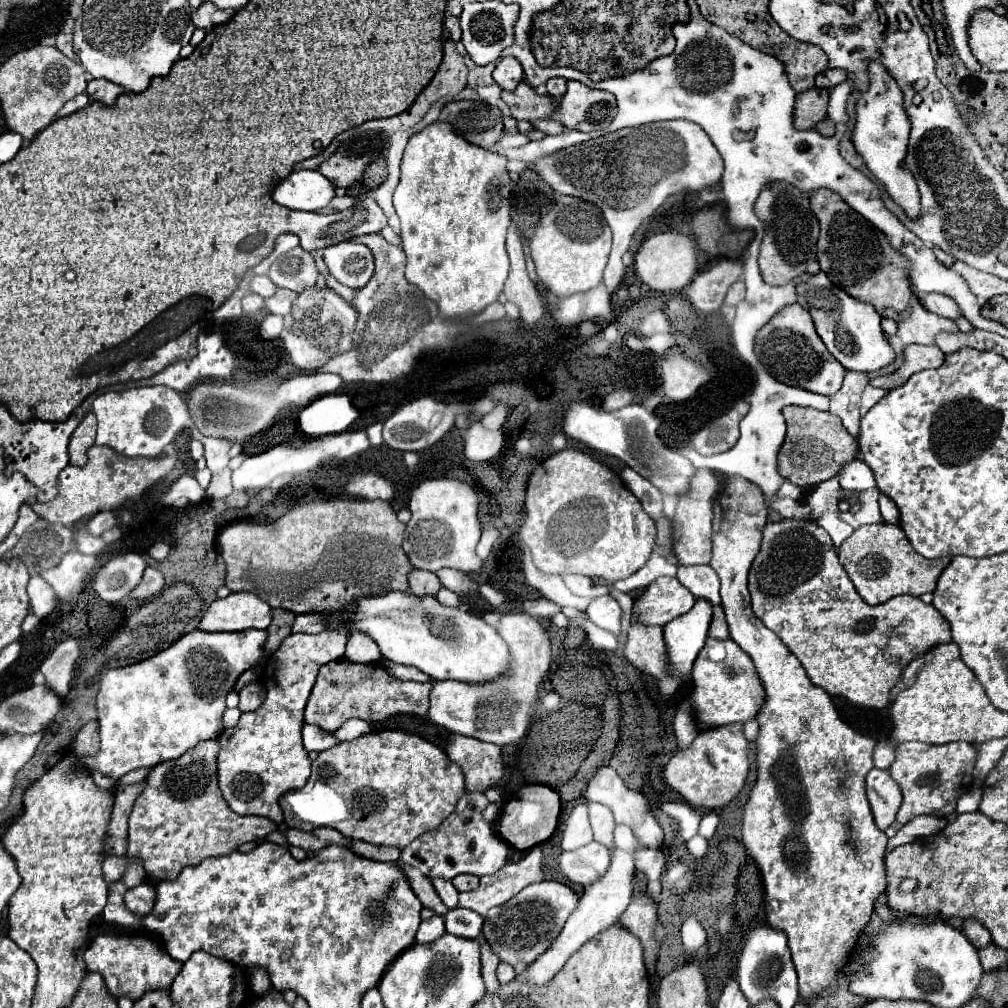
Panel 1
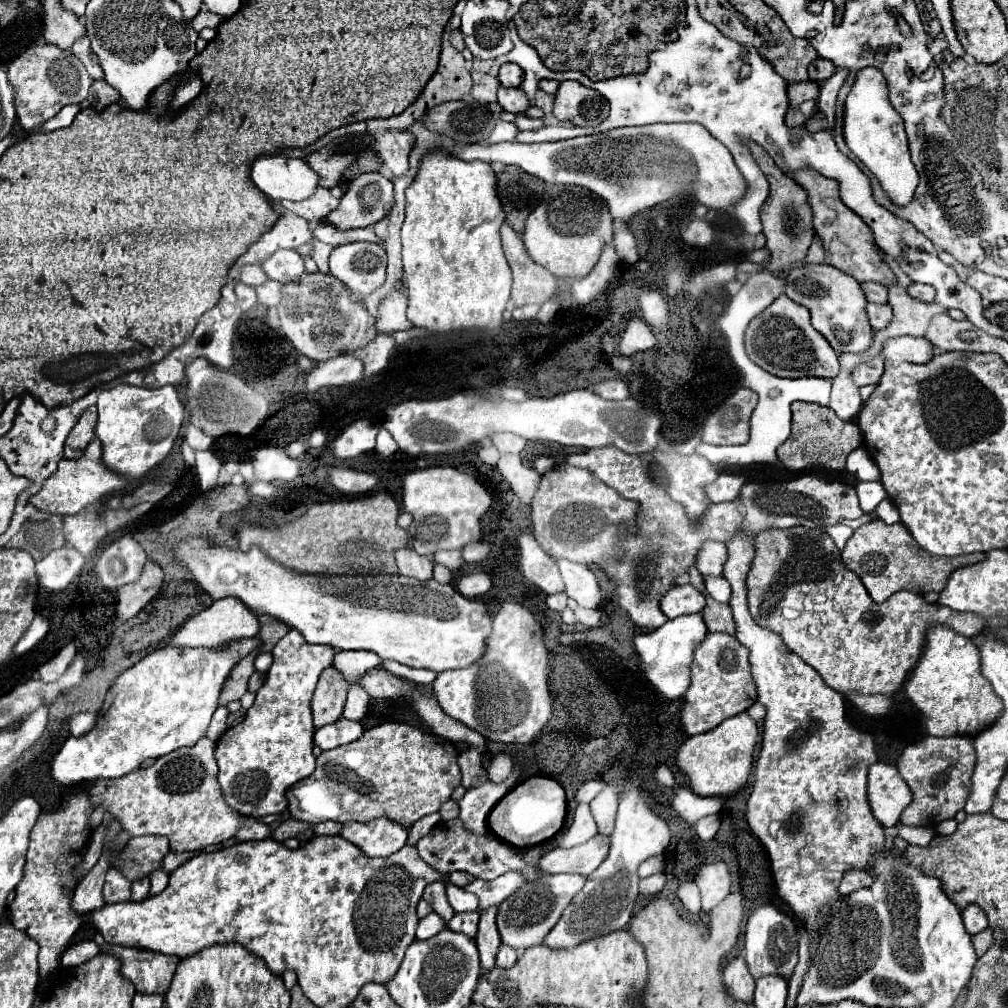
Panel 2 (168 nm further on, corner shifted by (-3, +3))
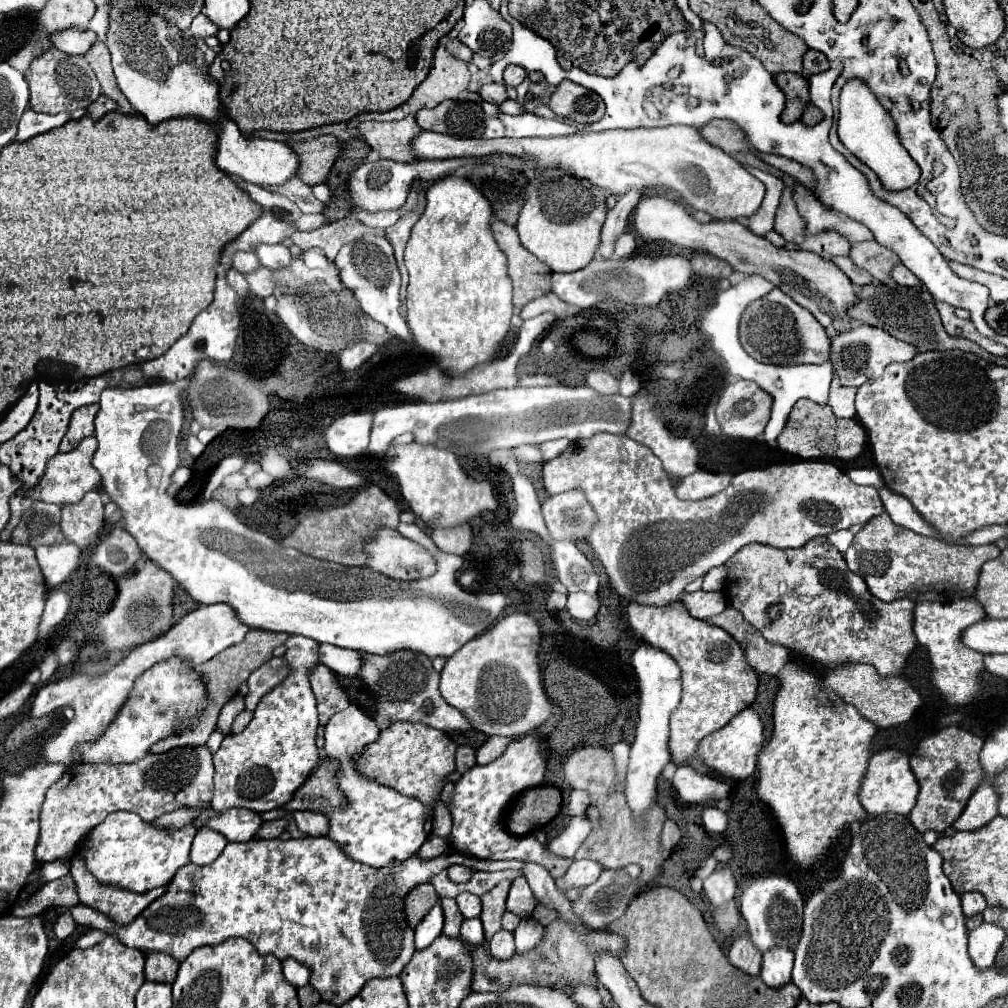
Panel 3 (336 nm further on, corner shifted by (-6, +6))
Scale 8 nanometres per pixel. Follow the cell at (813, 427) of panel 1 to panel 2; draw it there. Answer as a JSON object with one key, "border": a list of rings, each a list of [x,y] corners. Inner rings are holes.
{"border":[[[795,401],[791,405],[793,411],[793,425],[789,439],[777,449],[779,461],[789,471],[843,471],[847,455],[861,447],[863,435],[853,421],[841,421],[829,407]]]}

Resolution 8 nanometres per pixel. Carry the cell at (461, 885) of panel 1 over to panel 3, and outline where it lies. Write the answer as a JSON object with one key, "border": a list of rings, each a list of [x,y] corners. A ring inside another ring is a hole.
{"border":[[[454,864],[454,866],[448,868],[448,878],[450,878],[452,882],[466,882],[466,880],[470,880],[470,876],[472,876],[472,870],[466,868],[466,866]]]}

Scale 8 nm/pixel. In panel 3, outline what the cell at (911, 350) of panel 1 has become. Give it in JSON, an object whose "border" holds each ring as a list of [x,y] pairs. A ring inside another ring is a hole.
{"border":[[[860,324],[860,326],[854,326],[848,332],[838,332],[832,338],[830,362],[832,362],[834,374],[840,378],[842,386],[856,386],[858,388],[862,382],[876,378],[888,364],[906,362],[916,352],[918,350],[912,344],[906,344],[902,340],[894,340],[894,336],[882,332],[882,328]]]}

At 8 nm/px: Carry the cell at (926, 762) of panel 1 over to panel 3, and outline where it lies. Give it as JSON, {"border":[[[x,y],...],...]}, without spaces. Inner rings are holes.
{"border":[[[948,726],[938,734],[920,742],[918,750],[910,758],[912,772],[916,774],[916,780],[920,784],[920,794],[916,806],[908,814],[910,822],[918,832],[922,834],[928,830],[944,832],[962,814],[970,796],[984,780],[984,770],[980,766],[982,744],[984,744],[982,738],[958,726]]]}

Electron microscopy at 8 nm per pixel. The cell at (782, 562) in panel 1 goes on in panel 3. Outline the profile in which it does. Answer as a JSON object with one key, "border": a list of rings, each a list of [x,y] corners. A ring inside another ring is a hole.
{"border":[[[814,538],[800,550],[778,550],[764,544],[750,544],[734,554],[726,566],[728,576],[724,590],[728,604],[740,610],[744,620],[758,628],[766,640],[792,648],[826,668],[842,662],[866,662],[882,676],[896,676],[902,674],[910,652],[916,648],[916,636],[912,630],[914,604],[908,598],[886,604],[872,596],[862,576],[848,570],[844,556],[828,542],[828,538]]]}

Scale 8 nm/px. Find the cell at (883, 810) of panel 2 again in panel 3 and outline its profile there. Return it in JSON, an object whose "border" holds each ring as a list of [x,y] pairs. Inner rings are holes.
{"border":[[[888,748],[888,750],[876,752],[868,760],[868,770],[866,770],[866,774],[864,774],[862,782],[860,782],[858,796],[860,796],[860,804],[870,814],[894,812],[894,814],[906,816],[916,804],[918,790],[920,790],[920,786],[916,782],[916,776],[914,776],[912,768],[910,768],[910,756],[900,752],[900,750]]]}

